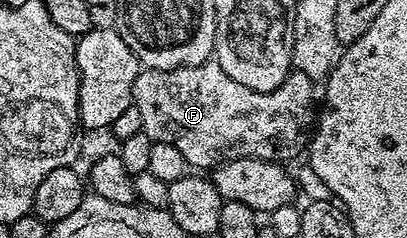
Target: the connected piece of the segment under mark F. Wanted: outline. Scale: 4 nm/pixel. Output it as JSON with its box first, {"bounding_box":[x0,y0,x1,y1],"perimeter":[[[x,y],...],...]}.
{"bounding_box":[132,61,315,169],"perimeter":[[[215,61],[208,63],[200,63],[194,67],[180,67],[179,69],[171,69],[170,71],[154,71],[152,69],[138,70],[137,80],[133,86],[133,102],[132,104],[139,109],[142,118],[141,130],[145,132],[148,139],[154,143],[166,143],[167,145],[175,145],[175,149],[179,149],[179,153],[183,153],[183,157],[187,157],[190,168],[193,169],[212,169],[218,167],[221,163],[226,163],[232,159],[272,159],[274,163],[284,164],[285,159],[289,159],[292,155],[297,155],[306,150],[311,142],[311,132],[315,127],[315,111],[313,115],[313,86],[315,80],[308,76],[307,73],[293,69],[290,70],[288,77],[283,81],[283,85],[279,85],[273,91],[256,91],[255,89],[247,89],[247,85],[239,85],[239,81],[231,81],[231,77],[227,77],[227,73],[223,73],[223,69]]]}

